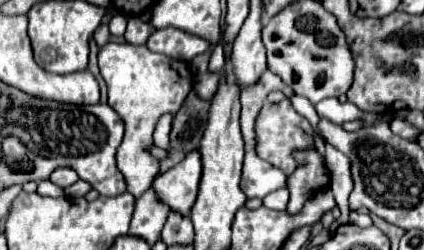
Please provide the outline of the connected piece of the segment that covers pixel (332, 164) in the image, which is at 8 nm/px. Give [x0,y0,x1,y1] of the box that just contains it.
[325,144,353,222]

